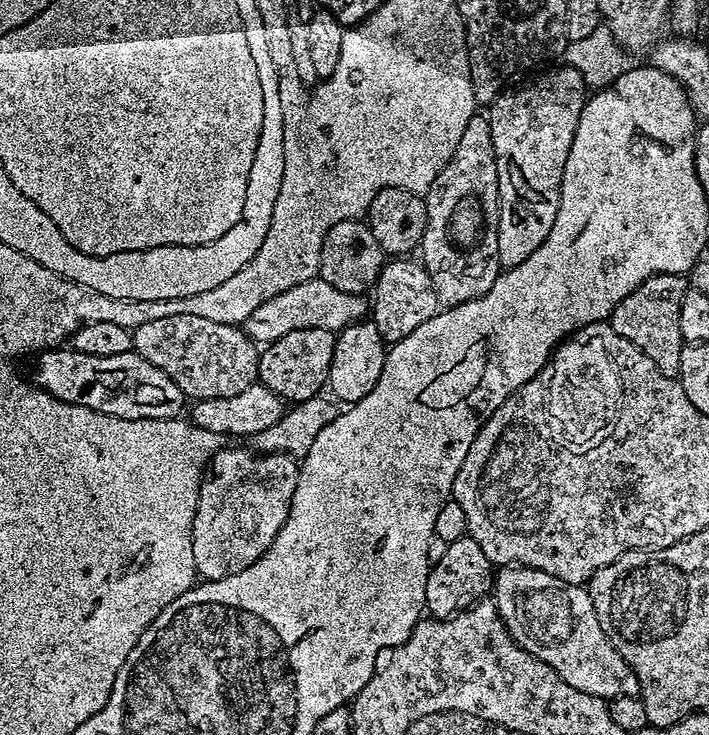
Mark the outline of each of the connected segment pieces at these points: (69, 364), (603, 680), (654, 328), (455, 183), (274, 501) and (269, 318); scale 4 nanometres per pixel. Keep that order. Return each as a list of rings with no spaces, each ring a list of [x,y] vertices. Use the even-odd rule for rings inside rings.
[[[61,346],[47,352],[39,353],[36,360],[36,377],[34,383],[37,388],[49,392],[54,398],[71,404],[84,404],[90,410],[98,410],[102,414],[117,416],[123,420],[170,420],[181,415],[180,407],[186,404],[186,397],[182,390],[158,366],[150,366],[146,358],[137,352],[114,354],[114,358],[94,358],[86,354],[78,354],[71,347]]]
[[[504,566],[495,573],[490,596],[495,600],[498,614],[504,619],[508,633],[514,638],[516,645],[534,658],[546,662],[546,666],[550,666],[566,683],[574,686],[574,690],[582,690],[605,701],[616,696],[639,696],[638,678],[602,630],[587,587],[562,582],[562,578],[554,578],[554,574],[546,574],[537,568]]]
[[[681,274],[651,276],[642,282],[642,286],[638,286],[630,294],[626,294],[626,298],[622,298],[622,302],[618,302],[618,306],[610,317],[612,329],[618,334],[622,334],[622,338],[626,338],[634,346],[638,346],[638,350],[642,350],[642,354],[646,354],[646,358],[650,358],[654,362],[654,366],[658,366],[658,370],[662,370],[662,374],[667,376],[679,377],[680,374],[682,350],[685,343],[682,338],[682,321],[679,320],[678,314],[682,314],[682,298],[688,291],[690,291],[689,281]]]
[[[477,114],[470,118],[458,142],[458,150],[454,150],[454,158],[450,158],[438,178],[434,178],[424,201],[428,221],[418,252],[424,255],[422,266],[430,274],[437,305],[470,302],[486,294],[502,271],[496,257],[500,217],[498,162],[487,115]]]
[[[221,447],[200,484],[192,541],[194,566],[204,580],[221,580],[246,570],[274,542],[290,510],[297,461],[281,452],[257,454],[245,448]]]
[[[317,276],[314,279],[292,286],[282,294],[270,298],[254,310],[242,325],[244,332],[260,346],[267,346],[294,330],[320,329],[337,334],[351,324],[361,321],[370,310],[370,304],[363,293],[338,290],[330,282]]]

